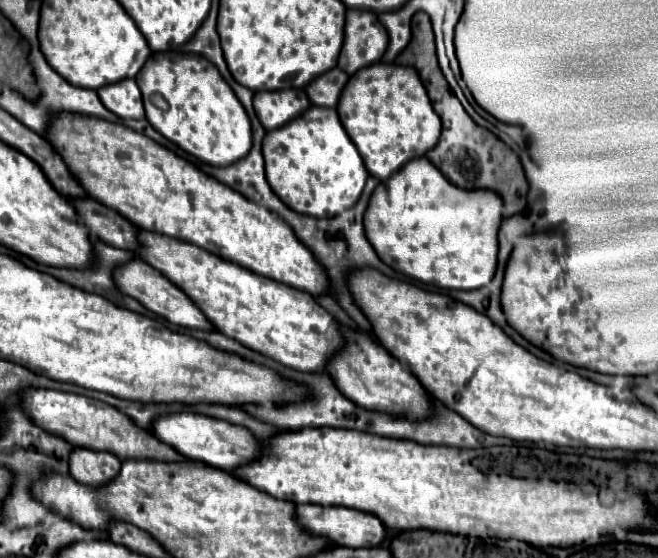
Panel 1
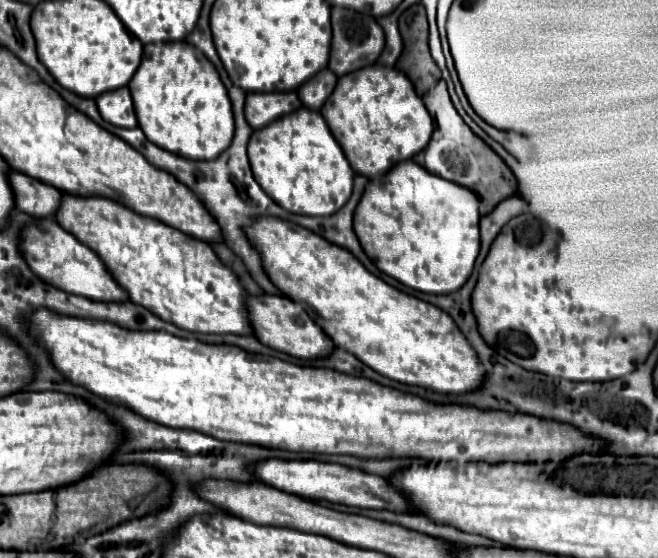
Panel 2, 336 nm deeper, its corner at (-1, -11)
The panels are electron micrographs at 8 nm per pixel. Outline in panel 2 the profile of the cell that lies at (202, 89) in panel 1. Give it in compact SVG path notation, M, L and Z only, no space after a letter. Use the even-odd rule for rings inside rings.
M188 42L144 46L144 60L128 84L138 126L156 146L190 160L214 160L232 144L234 114L212 62Z

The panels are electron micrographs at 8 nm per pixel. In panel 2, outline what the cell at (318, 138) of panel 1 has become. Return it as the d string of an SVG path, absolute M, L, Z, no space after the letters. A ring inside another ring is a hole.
M300 108L254 130L248 142L248 158L262 190L292 214L330 216L338 212L352 194L356 172L336 144L326 120L316 110Z

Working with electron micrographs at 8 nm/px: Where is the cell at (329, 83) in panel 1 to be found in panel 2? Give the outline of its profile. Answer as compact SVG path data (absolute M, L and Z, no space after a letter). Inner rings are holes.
M326 68L318 72L312 80L304 82L298 88L298 96L306 108L320 110L324 106L324 100L332 94L332 88L336 86L336 82L338 82L338 76Z

